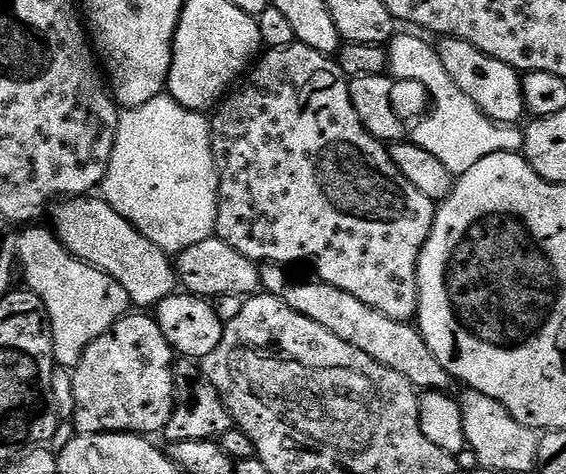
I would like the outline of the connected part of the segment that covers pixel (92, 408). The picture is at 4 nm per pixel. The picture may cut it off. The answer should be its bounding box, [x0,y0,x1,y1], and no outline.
[71,311,175,435]

